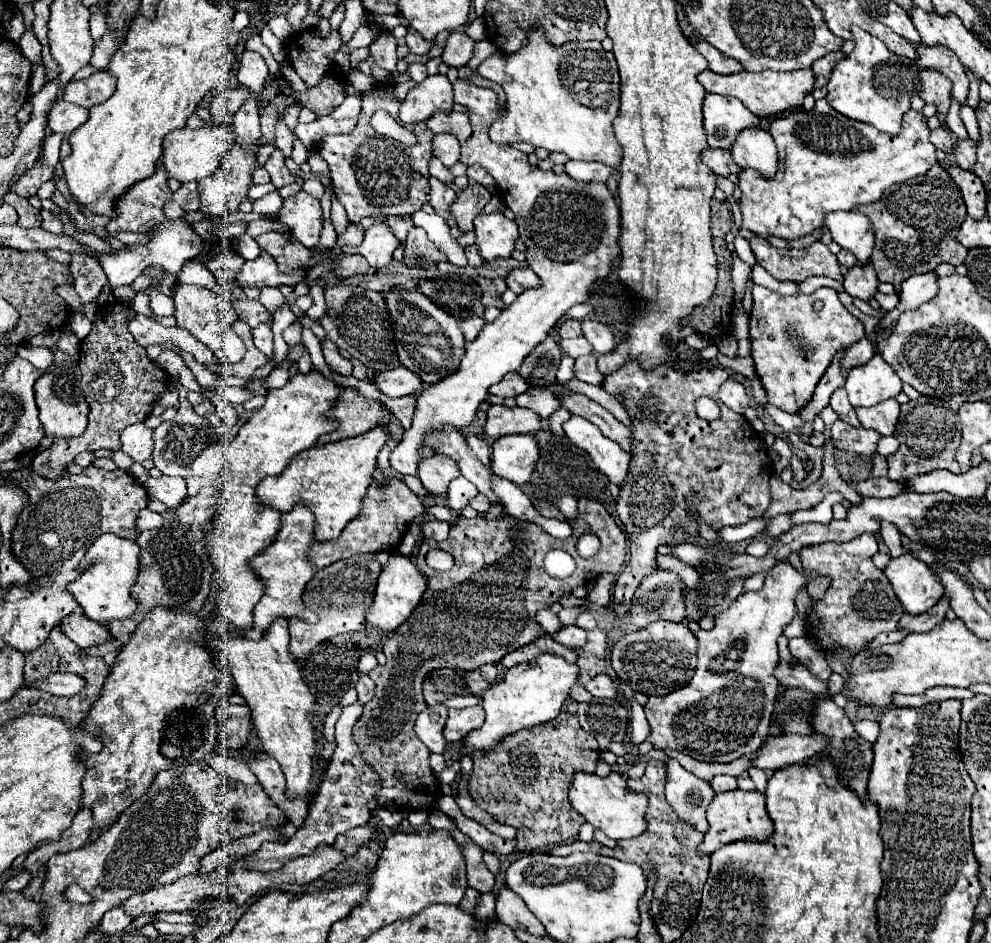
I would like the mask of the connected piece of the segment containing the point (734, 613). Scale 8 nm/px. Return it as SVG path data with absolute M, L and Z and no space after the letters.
M776 563L768 573L762 591L740 595L726 611L716 615L716 625L710 631L698 631L698 665L694 677L684 689L676 689L668 695L649 696L644 705L648 723L652 727L650 743L654 749L672 749L684 755L690 755L698 761L706 763L730 763L746 753L756 751L764 735L770 727L770 717L774 711L774 701L778 695L778 681L772 675L778 667L778 637L786 623L790 623L796 615L794 597L798 589L804 589L808 581L818 579L818 575L810 575L806 571L796 571L790 563Z

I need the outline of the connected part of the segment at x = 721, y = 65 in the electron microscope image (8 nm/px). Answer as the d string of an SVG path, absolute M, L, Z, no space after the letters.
M700 41L700 43L696 45L696 49L698 49L698 53L708 61L710 71L714 71L714 73L718 73L718 75L732 75L732 73L742 71L742 65L740 65L736 59L726 57L724 53L720 53L716 47L712 47L712 45L706 43L706 41Z

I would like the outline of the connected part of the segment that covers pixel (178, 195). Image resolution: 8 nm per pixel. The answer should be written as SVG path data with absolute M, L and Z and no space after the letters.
M196 181L182 183L180 189L172 193L172 201L176 201L176 203L186 211L186 213L188 213L188 211L198 211L198 207L200 207L198 183L196 183Z

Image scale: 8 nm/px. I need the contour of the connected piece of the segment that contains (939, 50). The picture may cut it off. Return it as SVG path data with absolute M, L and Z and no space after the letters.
M916 45L916 51L918 51L918 65L920 69L926 69L926 67L934 67L938 69L940 73L944 73L952 83L952 97L960 103L960 105L966 105L966 99L968 99L968 77L966 77L966 71L964 71L964 65L960 65L960 59L946 47L942 45L936 45L936 47L926 47L926 45Z

